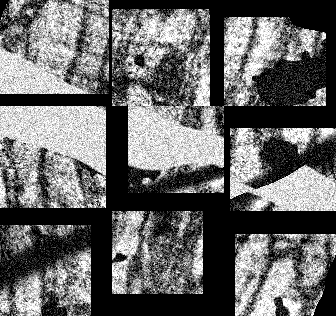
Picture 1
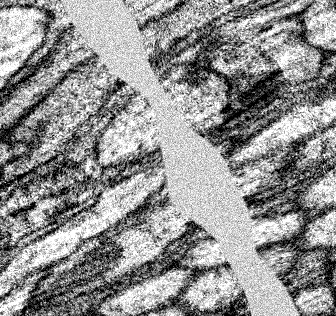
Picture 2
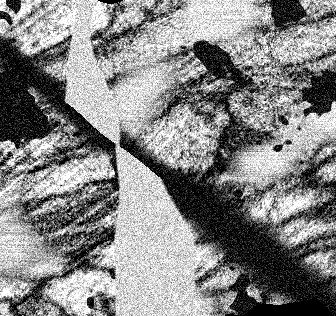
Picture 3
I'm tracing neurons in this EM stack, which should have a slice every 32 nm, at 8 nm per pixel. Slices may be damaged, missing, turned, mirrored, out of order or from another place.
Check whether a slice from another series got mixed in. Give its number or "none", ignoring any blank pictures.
none

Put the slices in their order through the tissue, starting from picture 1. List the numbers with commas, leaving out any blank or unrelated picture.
1, 2, 3

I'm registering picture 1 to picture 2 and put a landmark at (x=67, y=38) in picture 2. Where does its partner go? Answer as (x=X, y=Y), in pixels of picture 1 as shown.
(x=13, y=152)

